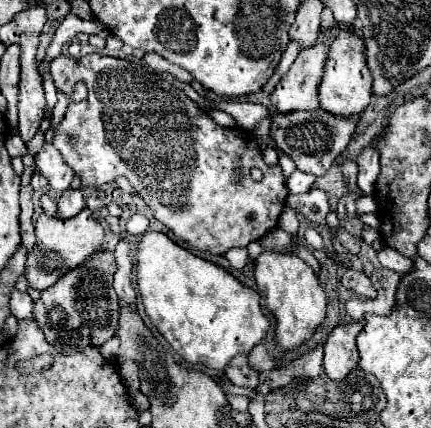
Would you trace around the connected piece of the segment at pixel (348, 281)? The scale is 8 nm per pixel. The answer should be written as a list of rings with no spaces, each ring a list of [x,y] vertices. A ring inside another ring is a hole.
[[[346,270],[342,276],[342,286],[358,296],[366,296],[366,298],[374,298],[376,290],[370,282],[370,278],[364,272],[356,272],[356,270]]]

